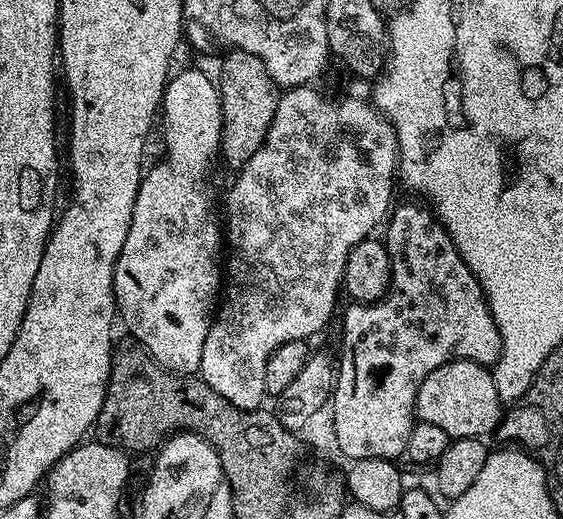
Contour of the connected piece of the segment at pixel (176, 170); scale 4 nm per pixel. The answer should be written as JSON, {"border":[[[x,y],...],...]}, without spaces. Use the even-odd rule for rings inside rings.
{"border":[[[185,68],[181,73],[174,75],[169,83],[165,85],[165,96],[161,99],[159,109],[159,132],[161,128],[161,140],[165,143],[165,157],[154,166],[153,169],[146,171],[141,177],[139,194],[135,198],[135,210],[131,214],[131,230],[127,230],[127,242],[123,242],[123,250],[117,259],[115,274],[113,275],[113,293],[117,299],[120,319],[125,319],[125,324],[129,327],[129,332],[134,341],[140,343],[142,348],[152,354],[155,362],[169,372],[180,372],[182,374],[193,374],[200,369],[201,359],[203,358],[203,342],[209,333],[210,321],[215,316],[215,305],[219,300],[219,293],[223,288],[223,228],[219,223],[219,216],[213,213],[213,204],[209,201],[209,192],[205,189],[205,184],[197,180],[200,176],[205,176],[209,172],[209,163],[213,156],[218,155],[221,146],[221,93],[217,91],[214,77],[208,76],[205,72],[200,72],[197,68]]]}

